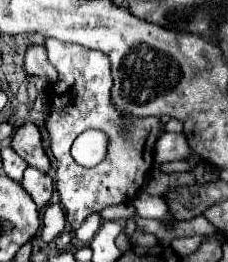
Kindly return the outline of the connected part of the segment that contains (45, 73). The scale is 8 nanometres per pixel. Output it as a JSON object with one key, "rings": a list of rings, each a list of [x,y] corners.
{"rings":[[[37,45],[37,47],[31,47],[27,51],[27,57],[25,57],[25,71],[29,75],[37,75],[37,77],[43,77],[47,79],[49,83],[53,83],[59,73],[47,59],[47,51],[43,45]]]}

